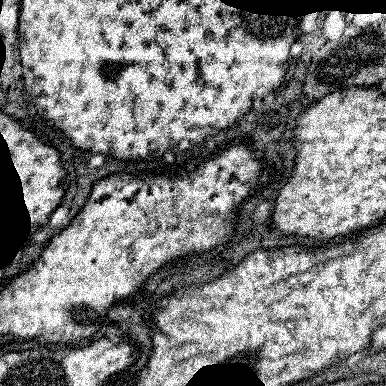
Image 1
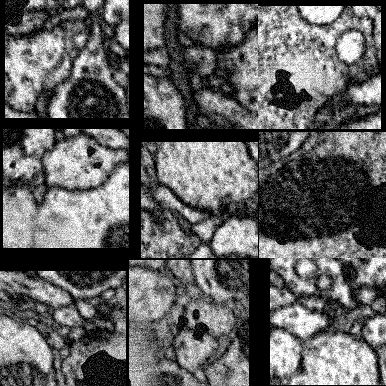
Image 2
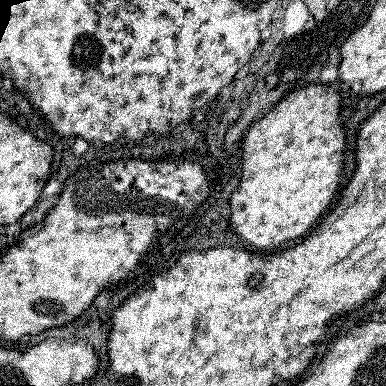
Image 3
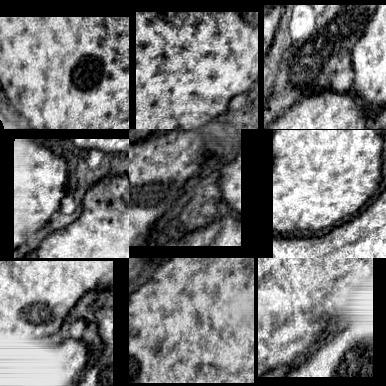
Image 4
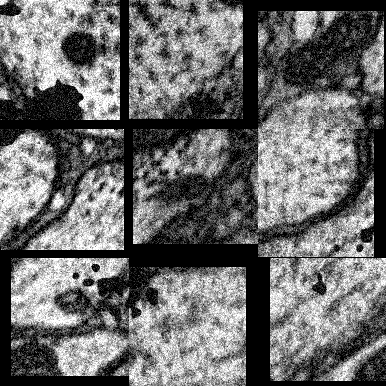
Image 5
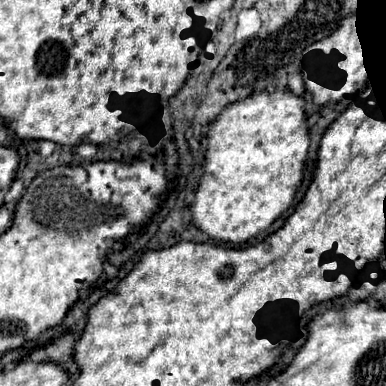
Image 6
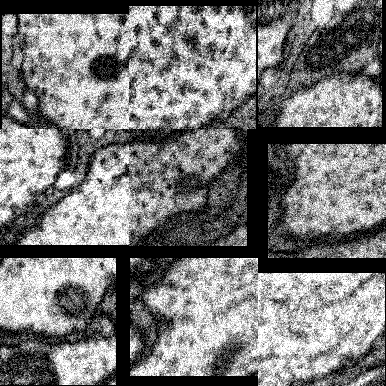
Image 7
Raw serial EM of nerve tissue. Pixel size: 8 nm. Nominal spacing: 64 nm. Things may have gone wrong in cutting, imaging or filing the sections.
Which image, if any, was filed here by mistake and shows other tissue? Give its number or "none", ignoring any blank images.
2

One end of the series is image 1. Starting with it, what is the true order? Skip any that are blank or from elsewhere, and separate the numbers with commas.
1, 7, 5, 4, 3, 6

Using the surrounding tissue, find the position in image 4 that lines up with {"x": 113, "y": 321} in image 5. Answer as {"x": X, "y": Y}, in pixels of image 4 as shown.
{"x": 84, "y": 330}

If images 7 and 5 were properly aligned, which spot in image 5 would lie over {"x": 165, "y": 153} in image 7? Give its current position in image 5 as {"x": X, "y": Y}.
{"x": 168, "y": 157}

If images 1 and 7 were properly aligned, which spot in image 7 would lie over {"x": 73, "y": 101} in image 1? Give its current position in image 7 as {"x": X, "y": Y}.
{"x": 73, "y": 102}

